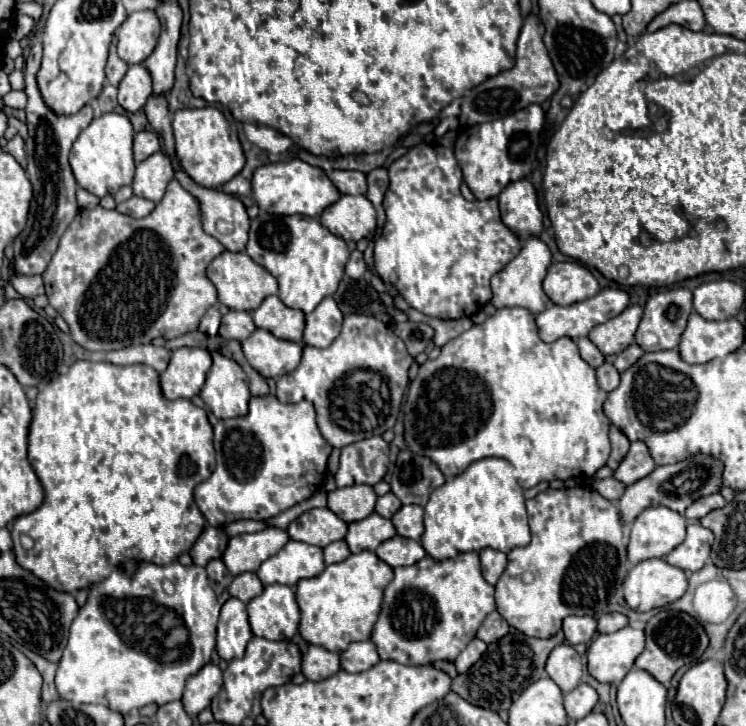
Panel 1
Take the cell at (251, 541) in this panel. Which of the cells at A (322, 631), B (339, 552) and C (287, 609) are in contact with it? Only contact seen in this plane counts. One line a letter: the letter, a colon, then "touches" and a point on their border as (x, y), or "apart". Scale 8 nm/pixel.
A: apart
B: apart
C: apart

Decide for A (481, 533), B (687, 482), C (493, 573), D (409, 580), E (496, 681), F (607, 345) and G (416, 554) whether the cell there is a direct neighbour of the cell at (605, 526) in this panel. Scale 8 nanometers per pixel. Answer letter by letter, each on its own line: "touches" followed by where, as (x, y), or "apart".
A: touches (528, 526)
B: touches (620, 515)
C: touches (503, 570)
D: touches (494, 598)
E: touches (538, 637)
F: apart
G: apart

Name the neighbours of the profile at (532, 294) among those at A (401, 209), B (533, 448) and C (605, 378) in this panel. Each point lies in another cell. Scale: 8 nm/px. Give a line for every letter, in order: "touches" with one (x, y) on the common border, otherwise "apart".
A: touches (501, 269)
B: touches (518, 306)
C: apart

